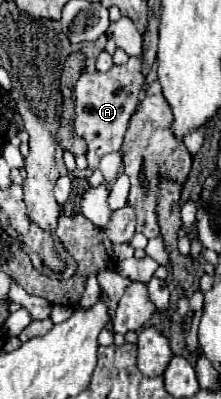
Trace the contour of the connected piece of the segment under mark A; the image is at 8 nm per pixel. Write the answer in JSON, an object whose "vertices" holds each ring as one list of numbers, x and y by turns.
{"vertices":[[130,57,126,65,112,65,110,71,100,73,82,73,74,87,74,101,76,101,76,119,74,131,86,141,88,151,88,169,98,169,100,159,106,153,118,151,122,147,124,133,128,129,128,119,132,111,138,107,140,97,146,91,146,77,142,75,142,59]]}

